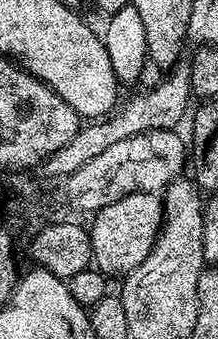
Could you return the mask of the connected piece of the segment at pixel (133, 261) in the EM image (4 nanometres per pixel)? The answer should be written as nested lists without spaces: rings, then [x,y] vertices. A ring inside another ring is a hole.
[[[131,193],[92,216],[89,227],[93,263],[106,277],[124,277],[134,271],[151,253],[163,226],[163,199],[157,193]]]

